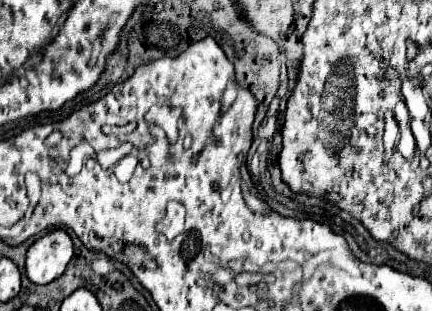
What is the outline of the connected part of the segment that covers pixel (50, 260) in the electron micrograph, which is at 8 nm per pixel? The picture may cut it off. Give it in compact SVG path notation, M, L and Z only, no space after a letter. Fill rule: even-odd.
M53 230L39 238L25 256L25 274L31 284L45 286L57 280L73 258L73 242L65 230Z

